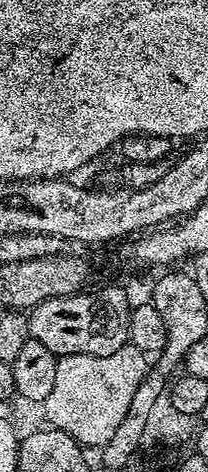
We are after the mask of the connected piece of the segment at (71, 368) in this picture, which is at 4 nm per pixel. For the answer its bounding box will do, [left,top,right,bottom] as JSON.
[43,345,150,447]

